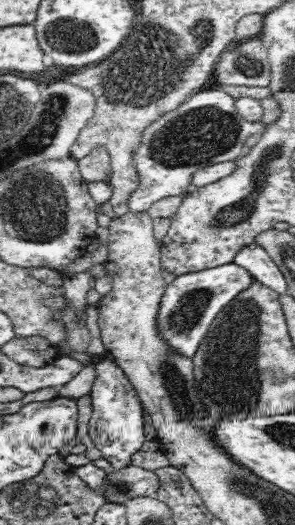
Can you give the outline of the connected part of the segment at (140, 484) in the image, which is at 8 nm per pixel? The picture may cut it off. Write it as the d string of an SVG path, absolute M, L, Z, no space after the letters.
M134 464L108 473L100 493L105 501L123 504L129 499L148 497L157 492L160 480L153 471Z

